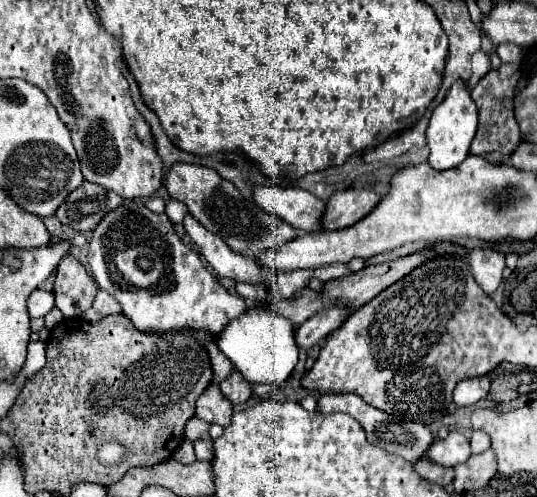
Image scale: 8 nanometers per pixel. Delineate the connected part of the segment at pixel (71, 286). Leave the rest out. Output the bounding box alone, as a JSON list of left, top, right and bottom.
[55,256,97,318]

